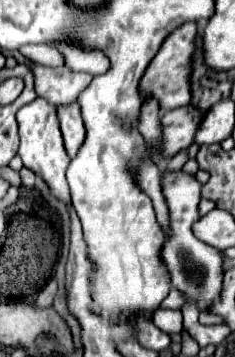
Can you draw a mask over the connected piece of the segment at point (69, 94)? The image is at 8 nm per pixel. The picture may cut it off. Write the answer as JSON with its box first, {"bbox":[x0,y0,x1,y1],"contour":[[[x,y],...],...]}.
{"bbox":[30,63,92,105],"contour":[[[38,63],[30,65],[36,77],[36,93],[38,97],[50,101],[52,105],[70,105],[78,101],[78,95],[86,85],[90,85],[92,75],[88,73],[72,73],[66,67],[44,67]]]}

